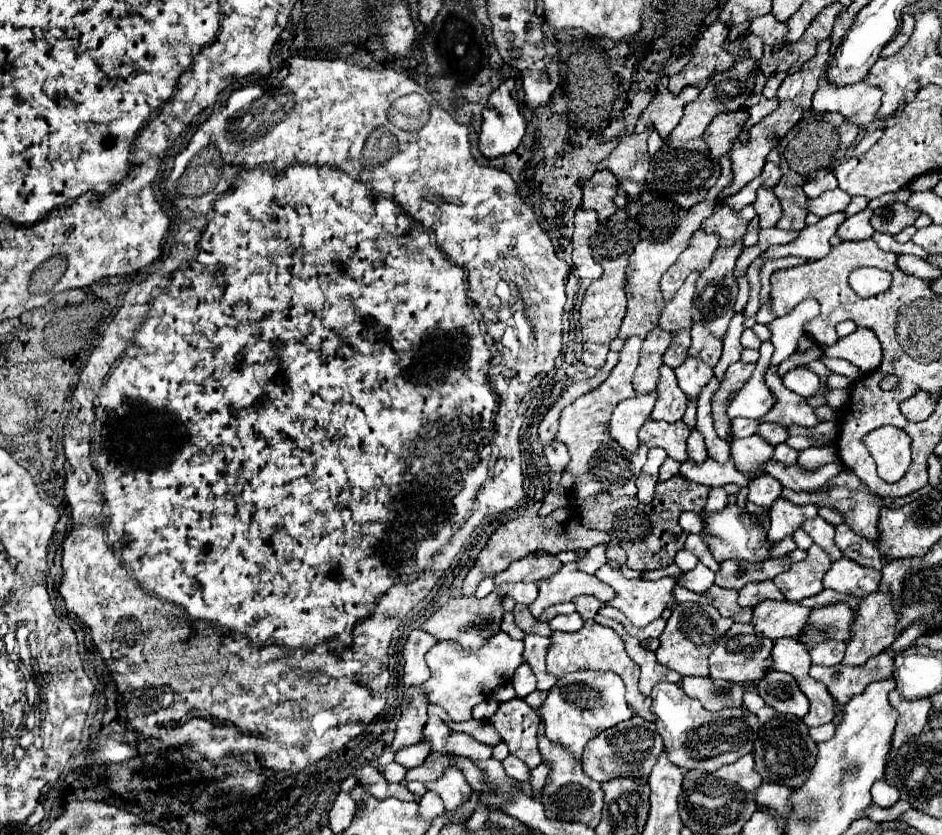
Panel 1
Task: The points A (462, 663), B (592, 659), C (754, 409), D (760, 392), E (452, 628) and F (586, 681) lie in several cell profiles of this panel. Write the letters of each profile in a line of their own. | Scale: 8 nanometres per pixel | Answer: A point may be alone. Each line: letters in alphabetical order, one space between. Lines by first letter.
A
B
C D
E
F

